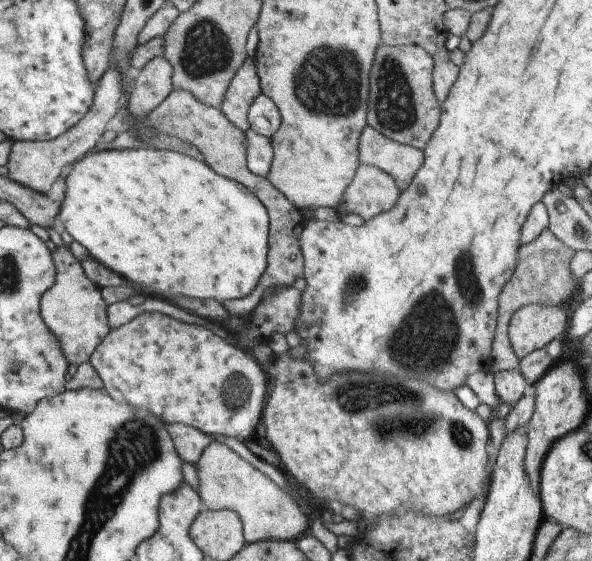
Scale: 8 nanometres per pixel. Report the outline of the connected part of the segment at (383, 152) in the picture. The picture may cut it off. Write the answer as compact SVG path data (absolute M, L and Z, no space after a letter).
M367 125L360 136L360 164L382 168L395 177L401 190L405 190L426 159L420 148L398 143Z

